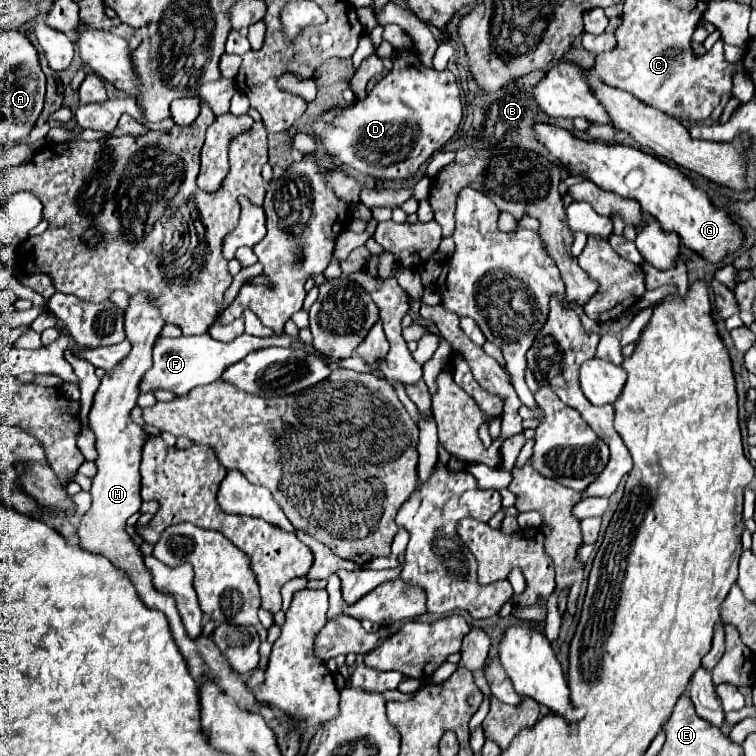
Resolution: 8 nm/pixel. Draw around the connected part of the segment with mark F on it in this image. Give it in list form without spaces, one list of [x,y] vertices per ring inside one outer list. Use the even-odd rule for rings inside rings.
[[[308,328],[300,330],[300,334],[296,338],[292,338],[288,334],[280,334],[280,336],[274,334],[270,338],[256,338],[256,336],[250,336],[250,334],[242,334],[242,336],[238,336],[232,342],[218,342],[210,334],[178,336],[178,338],[158,338],[156,340],[158,346],[154,348],[154,366],[144,376],[144,382],[140,384],[140,392],[152,392],[156,388],[164,388],[164,390],[174,392],[176,396],[184,396],[184,394],[188,394],[196,386],[204,386],[204,384],[216,382],[224,374],[224,370],[228,366],[240,362],[250,352],[260,350],[260,348],[268,348],[268,346],[290,348],[296,340],[304,342],[304,344],[310,344],[312,342],[310,330]]]

